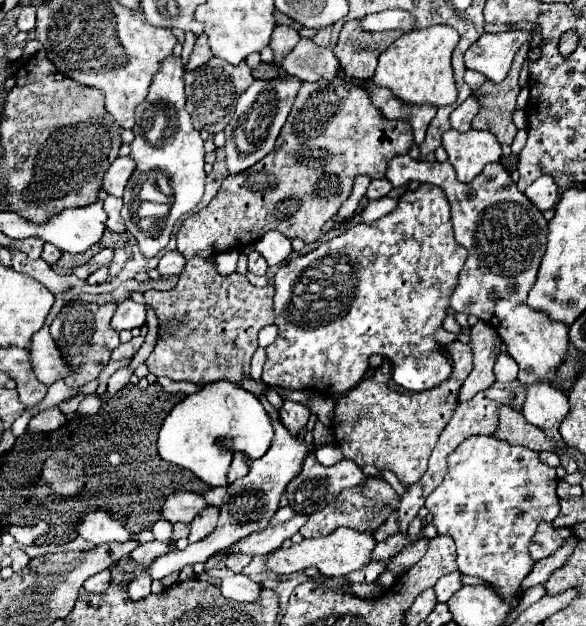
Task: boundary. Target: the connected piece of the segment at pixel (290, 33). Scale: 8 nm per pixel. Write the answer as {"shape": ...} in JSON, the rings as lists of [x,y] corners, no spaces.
{"shape":[[[276,26],[276,28],[274,28],[270,48],[272,48],[272,52],[274,52],[274,64],[276,64],[276,66],[282,64],[286,52],[288,52],[292,46],[296,46],[298,40],[300,40],[300,36],[298,36],[298,32],[296,32],[294,28],[290,28],[290,26]]]}

